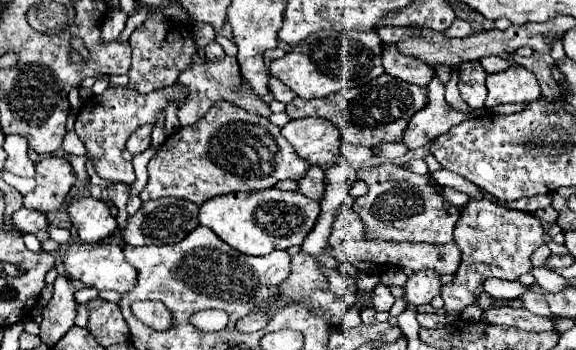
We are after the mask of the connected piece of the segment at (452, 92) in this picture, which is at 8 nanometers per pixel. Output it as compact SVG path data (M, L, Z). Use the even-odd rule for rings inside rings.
M452 67L452 75L444 87L446 87L446 101L452 107L464 109L464 113L470 113L470 109L464 105L464 101L460 101L460 95L458 95L458 67Z

